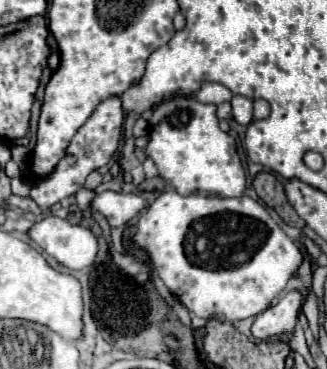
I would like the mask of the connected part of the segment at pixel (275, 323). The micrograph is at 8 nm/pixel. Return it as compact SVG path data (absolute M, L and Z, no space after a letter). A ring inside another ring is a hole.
M288 292L276 306L272 306L256 316L256 320L252 324L252 336L270 338L274 334L292 332L294 324L296 324L298 308L300 308L300 294Z

